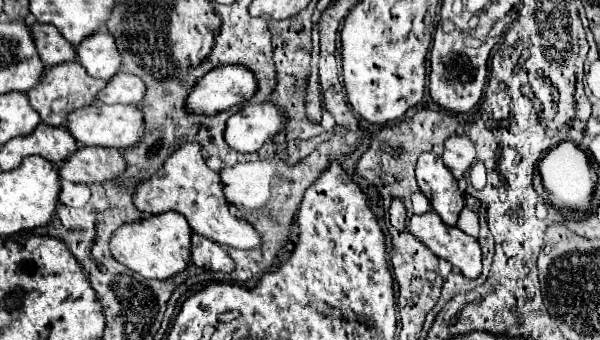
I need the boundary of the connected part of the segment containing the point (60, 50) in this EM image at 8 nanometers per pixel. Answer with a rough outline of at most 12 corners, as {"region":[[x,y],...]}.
{"region":[[34,22],[32,36],[46,66],[76,60],[58,28]]}

